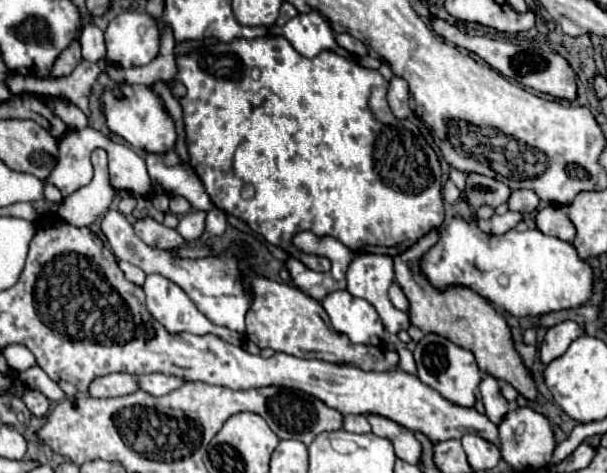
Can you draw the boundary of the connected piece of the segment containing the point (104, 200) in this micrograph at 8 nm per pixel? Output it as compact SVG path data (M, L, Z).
M96 149L92 153L92 165L94 165L94 179L84 189L78 189L76 193L68 195L58 213L62 221L74 227L90 225L98 215L102 215L110 207L116 195L116 189L108 185L104 149Z

